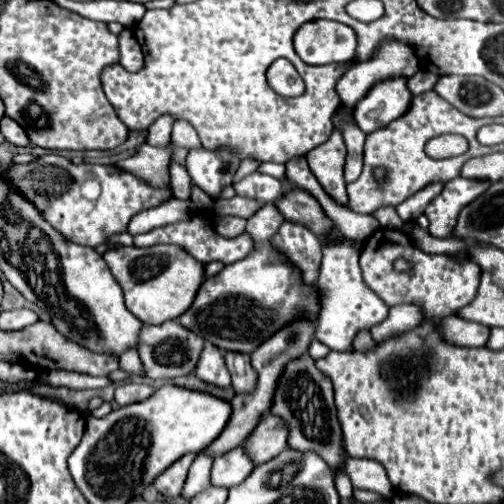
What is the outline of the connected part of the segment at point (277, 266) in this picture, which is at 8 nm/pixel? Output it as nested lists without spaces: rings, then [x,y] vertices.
[[[264,203],[264,207],[248,219],[246,231],[256,239],[256,251],[242,261],[226,265],[218,275],[202,283],[192,307],[178,317],[182,327],[226,351],[252,353],[264,339],[298,315],[318,315],[316,287],[302,285],[300,271],[290,263],[272,263],[270,239],[282,221],[284,217],[272,203]]]

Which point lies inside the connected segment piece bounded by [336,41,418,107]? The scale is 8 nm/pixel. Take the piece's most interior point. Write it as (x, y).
(393, 60)

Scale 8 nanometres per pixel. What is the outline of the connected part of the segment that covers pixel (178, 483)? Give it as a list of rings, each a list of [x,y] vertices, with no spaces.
[[[192,453],[180,457],[176,463],[172,463],[172,467],[168,467],[168,471],[162,471],[162,475],[154,479],[152,485],[158,489],[160,495],[164,495],[166,499],[172,499],[172,497],[178,497],[180,495],[182,485],[186,481],[188,467],[194,461],[194,457],[196,455],[192,455]]]

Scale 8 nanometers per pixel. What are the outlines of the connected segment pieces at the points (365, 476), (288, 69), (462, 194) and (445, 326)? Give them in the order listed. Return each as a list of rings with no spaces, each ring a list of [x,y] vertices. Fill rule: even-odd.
[[[346,459],[346,475],[350,475],[354,489],[366,489],[392,497],[392,485],[384,467],[374,459]]]
[[[286,59],[274,61],[272,67],[268,69],[266,77],[268,77],[268,85],[272,87],[272,91],[276,91],[280,97],[286,97],[286,99],[300,97],[306,91],[304,81],[300,79],[298,71]]]
[[[458,177],[452,183],[444,185],[442,193],[428,205],[426,217],[430,221],[429,233],[436,237],[450,237],[452,225],[456,225],[456,217],[464,205],[474,201],[478,195],[482,195],[488,189],[490,181],[478,181],[478,179],[464,179]]]
[[[456,315],[442,319],[440,327],[442,327],[444,339],[456,345],[464,345],[464,347],[484,347],[490,335],[490,327],[460,319]]]

